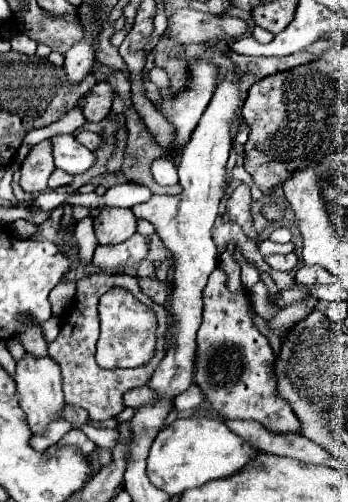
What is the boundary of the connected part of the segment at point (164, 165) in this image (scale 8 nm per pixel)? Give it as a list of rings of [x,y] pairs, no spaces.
[[[160,157],[158,160],[154,160],[152,166],[150,166],[150,170],[152,170],[154,180],[160,186],[170,186],[170,184],[176,184],[176,180],[178,180],[176,166],[168,158]]]

